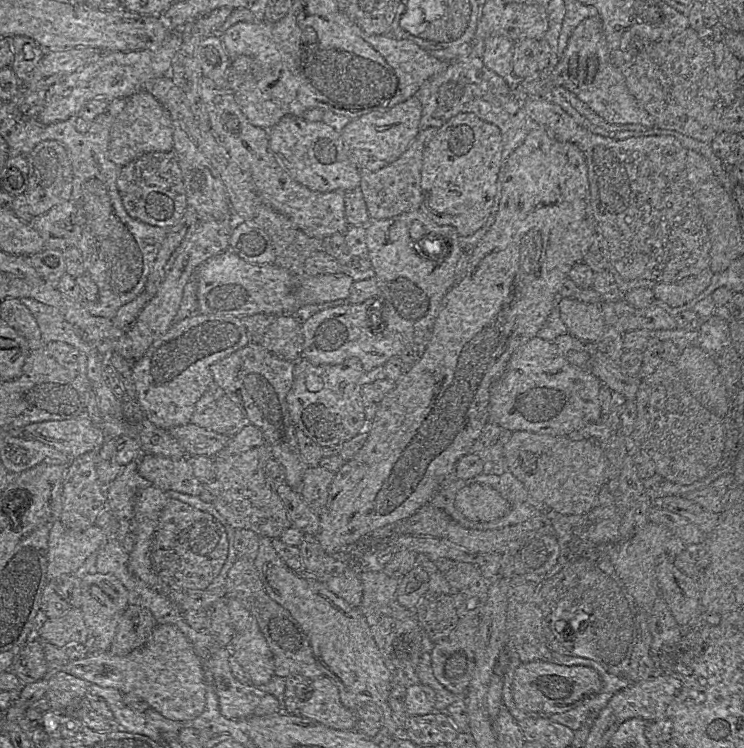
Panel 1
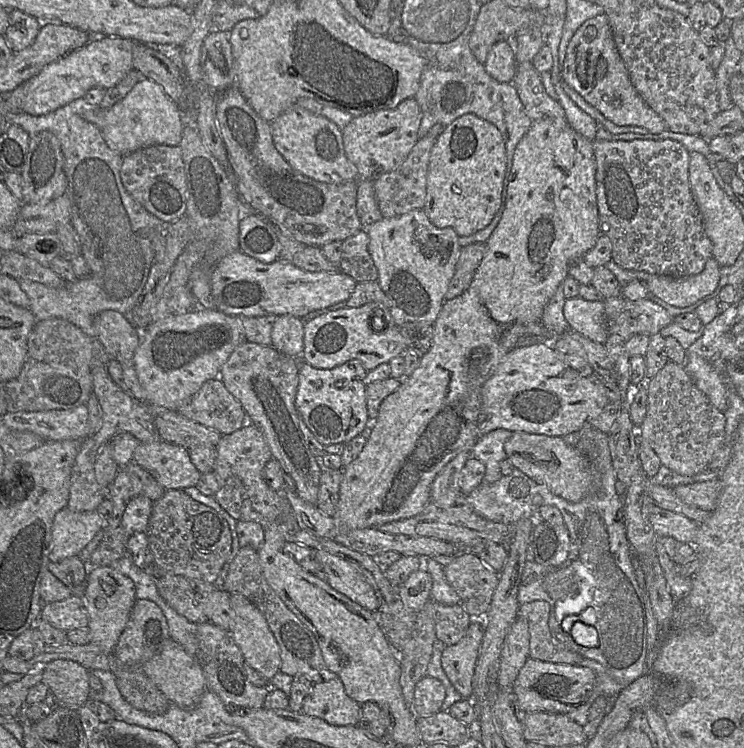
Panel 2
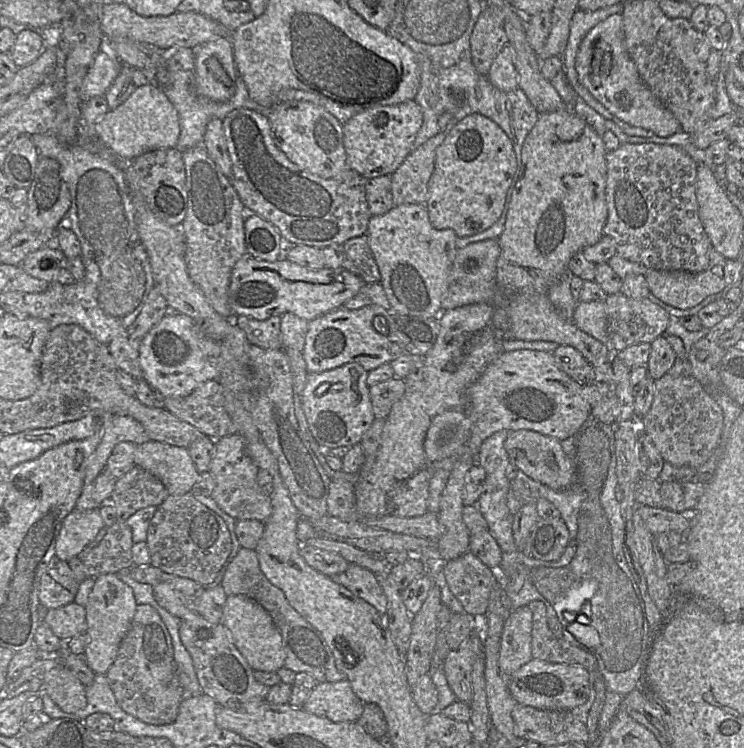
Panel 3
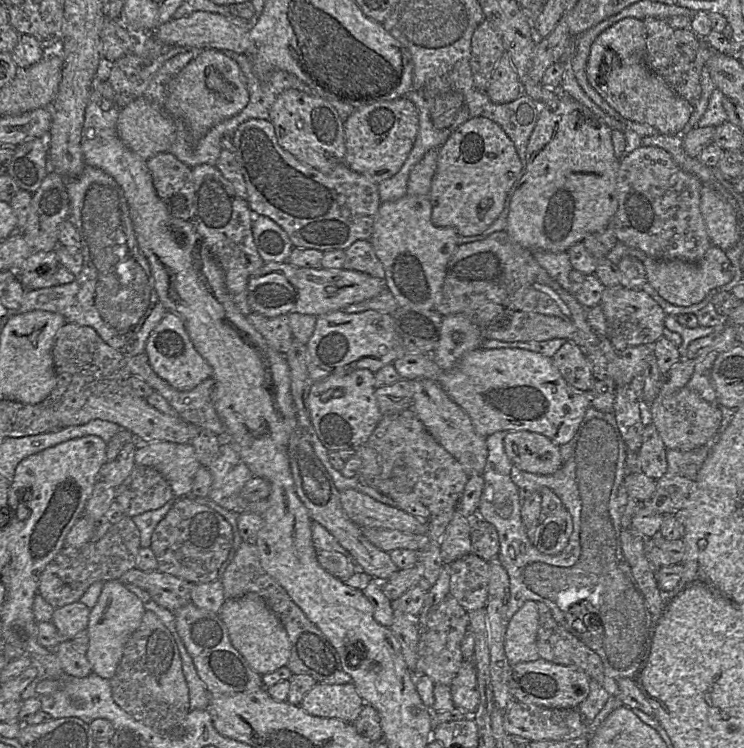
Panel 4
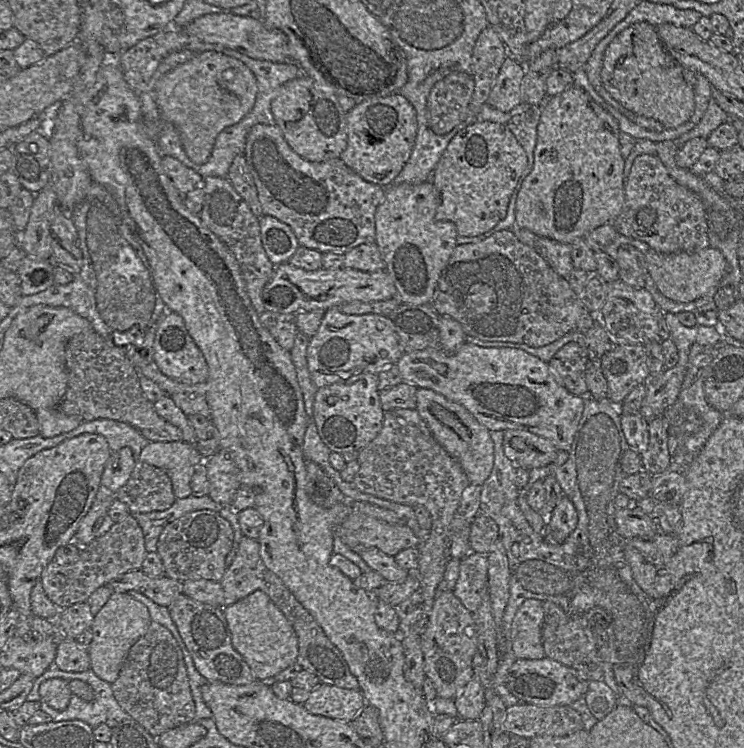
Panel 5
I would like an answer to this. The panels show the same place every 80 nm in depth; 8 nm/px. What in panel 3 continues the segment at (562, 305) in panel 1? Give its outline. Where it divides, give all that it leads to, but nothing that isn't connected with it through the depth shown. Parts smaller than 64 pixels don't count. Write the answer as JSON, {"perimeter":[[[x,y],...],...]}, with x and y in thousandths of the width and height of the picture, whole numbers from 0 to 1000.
{"perimeter":[[[777,402],[772,413],[769,429],[784,444],[812,460],[819,460],[812,402]]]}

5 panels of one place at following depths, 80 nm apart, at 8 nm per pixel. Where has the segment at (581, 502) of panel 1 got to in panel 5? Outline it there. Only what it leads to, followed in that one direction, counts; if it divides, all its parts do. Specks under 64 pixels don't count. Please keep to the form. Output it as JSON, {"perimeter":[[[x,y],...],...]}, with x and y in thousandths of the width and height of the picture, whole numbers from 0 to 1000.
{"perimeter":[[[679,575],[676,599],[694,624],[710,628],[743,619],[750,607],[750,600],[738,587],[708,575]]]}

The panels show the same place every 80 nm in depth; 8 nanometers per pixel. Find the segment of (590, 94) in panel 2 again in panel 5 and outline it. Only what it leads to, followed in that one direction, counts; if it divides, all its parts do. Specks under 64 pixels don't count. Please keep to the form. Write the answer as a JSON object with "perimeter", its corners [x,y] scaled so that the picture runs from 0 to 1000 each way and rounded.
{"perimeter":[[[868,29],[845,35],[824,52],[813,67],[806,102],[813,120],[839,146],[859,155],[878,158],[894,172],[919,166],[933,150],[933,119],[922,110],[918,90],[897,70],[880,36]]]}

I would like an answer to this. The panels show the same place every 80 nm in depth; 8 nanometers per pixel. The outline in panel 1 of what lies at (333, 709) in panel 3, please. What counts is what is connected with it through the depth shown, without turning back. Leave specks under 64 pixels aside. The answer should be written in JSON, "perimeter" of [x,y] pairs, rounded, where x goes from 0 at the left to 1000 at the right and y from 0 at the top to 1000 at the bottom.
{"perimeter":[[[438,904],[418,910],[402,956],[452,976],[470,977],[477,973],[476,951],[460,941],[456,921]]]}

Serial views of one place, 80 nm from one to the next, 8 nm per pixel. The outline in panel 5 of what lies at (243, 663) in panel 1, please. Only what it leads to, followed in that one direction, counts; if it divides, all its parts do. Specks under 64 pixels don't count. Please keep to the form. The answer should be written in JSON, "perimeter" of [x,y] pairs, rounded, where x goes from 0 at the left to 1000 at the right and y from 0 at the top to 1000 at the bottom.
{"perimeter":[[[352,790],[300,813],[313,866],[327,878],[344,909],[363,910],[378,897],[398,885],[399,849],[379,817]]]}

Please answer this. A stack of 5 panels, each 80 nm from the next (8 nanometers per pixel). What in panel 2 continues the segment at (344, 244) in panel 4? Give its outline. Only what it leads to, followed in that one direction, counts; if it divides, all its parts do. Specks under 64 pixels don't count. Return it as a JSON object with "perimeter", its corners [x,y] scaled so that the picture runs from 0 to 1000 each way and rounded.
{"perimeter":[[[319,118],[317,126],[290,136],[290,159],[301,206],[321,243],[327,267],[341,279],[337,289],[356,293],[387,316],[415,329],[433,330],[444,322],[462,322],[488,306],[478,281],[481,242],[456,246],[433,245],[394,227],[370,202],[364,191],[363,166],[356,164],[340,151],[319,124]]]}

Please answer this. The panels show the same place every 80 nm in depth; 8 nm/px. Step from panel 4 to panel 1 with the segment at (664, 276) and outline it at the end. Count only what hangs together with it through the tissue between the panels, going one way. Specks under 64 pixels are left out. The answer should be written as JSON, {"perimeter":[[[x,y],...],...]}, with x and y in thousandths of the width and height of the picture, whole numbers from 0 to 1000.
{"perimeter":[[[952,358],[940,368],[907,378],[882,378],[876,385],[880,400],[902,410],[911,410],[931,401],[954,380],[958,364]]]}

